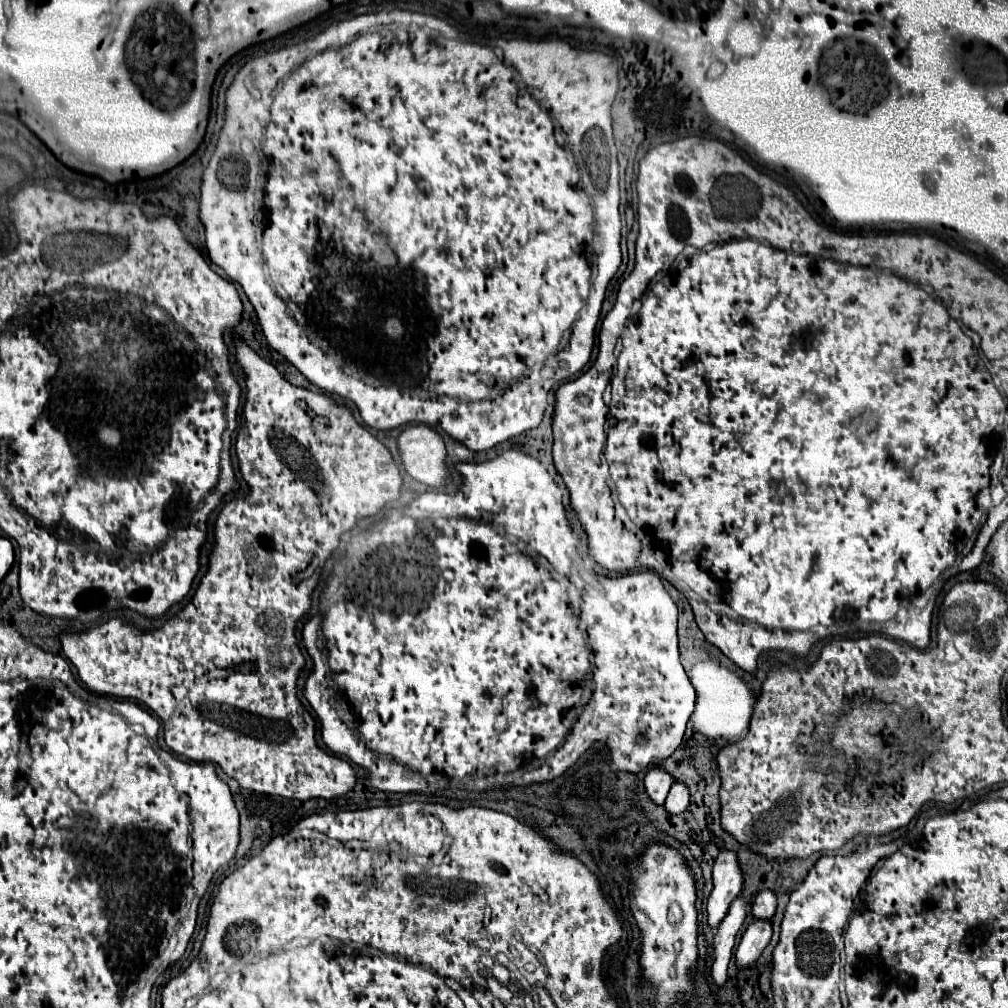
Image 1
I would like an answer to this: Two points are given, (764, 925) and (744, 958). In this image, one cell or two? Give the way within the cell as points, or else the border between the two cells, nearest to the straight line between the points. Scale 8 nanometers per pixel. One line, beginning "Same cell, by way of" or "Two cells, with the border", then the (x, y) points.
Same cell, by way of (754, 930)

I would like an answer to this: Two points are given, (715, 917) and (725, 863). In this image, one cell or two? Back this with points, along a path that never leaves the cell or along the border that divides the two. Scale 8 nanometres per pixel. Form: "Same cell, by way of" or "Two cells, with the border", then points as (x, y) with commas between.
Same cell, by way of (722, 890)

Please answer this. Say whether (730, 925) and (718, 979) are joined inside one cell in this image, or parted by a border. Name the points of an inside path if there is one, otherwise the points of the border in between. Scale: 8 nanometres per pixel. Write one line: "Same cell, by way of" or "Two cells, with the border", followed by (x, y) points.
Same cell, by way of (722, 952)

